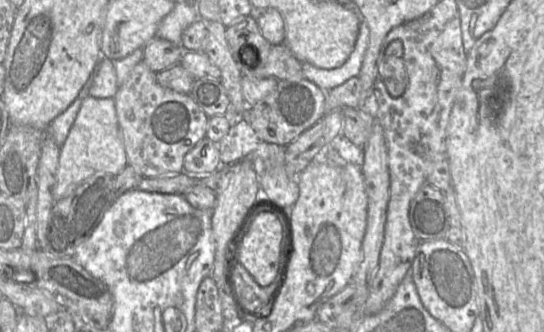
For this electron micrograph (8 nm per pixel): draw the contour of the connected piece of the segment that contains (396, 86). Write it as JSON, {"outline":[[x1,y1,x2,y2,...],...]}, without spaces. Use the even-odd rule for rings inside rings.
{"outline":[[396,40,387,47,381,76,388,93,392,97,399,97,407,87,407,73,403,61,403,46]]}

